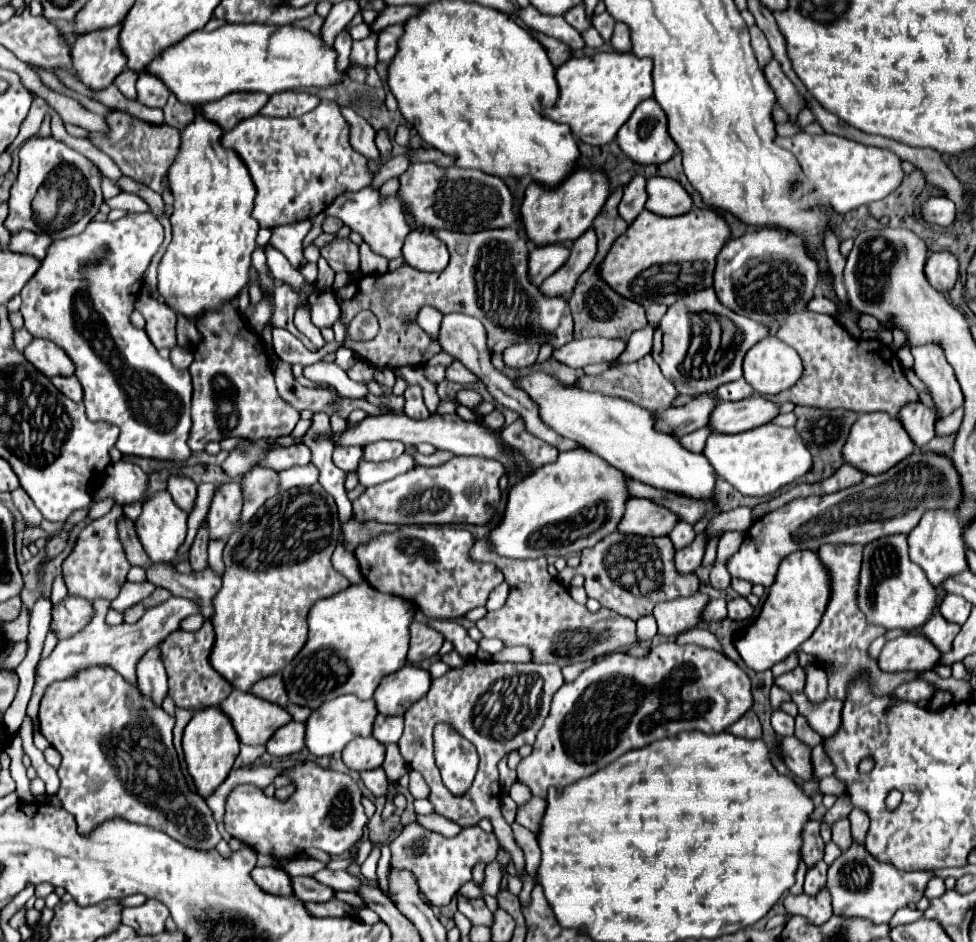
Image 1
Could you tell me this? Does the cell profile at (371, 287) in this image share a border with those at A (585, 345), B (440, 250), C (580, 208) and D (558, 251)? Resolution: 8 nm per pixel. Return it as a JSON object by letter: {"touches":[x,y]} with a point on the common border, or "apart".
{"A":{"touches":[563,346]},"B":{"touches":[434,271]},"C":{"touches":[525,236]},"D":{"touches":[528,269]}}

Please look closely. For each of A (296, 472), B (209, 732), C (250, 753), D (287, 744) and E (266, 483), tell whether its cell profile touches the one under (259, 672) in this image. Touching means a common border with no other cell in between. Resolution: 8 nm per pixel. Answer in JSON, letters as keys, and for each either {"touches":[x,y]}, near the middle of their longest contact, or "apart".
{"A":{"touches":[298,486]},"B":"apart","C":"apart","D":"apart","E":{"touches":[258,509]}}

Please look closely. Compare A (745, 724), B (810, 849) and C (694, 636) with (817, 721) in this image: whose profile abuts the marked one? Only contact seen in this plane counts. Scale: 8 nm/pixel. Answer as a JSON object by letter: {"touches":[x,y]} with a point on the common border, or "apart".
{"A":"apart","B":"apart","C":"apart"}

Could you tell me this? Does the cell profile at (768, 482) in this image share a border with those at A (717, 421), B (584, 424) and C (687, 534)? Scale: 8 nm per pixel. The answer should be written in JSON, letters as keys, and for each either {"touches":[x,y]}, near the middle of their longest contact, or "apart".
{"A":{"touches":[741,431]},"B":{"touches":[710,463]},"C":"apart"}

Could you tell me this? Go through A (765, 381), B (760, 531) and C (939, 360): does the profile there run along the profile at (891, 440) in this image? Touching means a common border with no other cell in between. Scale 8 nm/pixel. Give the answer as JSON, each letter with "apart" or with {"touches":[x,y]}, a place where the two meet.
{"A":"apart","B":{"touches":[892,466]},"C":"apart"}

